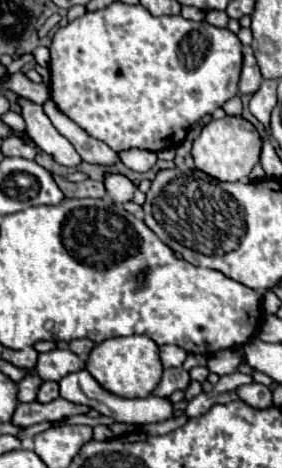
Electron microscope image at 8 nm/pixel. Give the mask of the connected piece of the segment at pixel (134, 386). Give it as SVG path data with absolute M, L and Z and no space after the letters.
M126 336L126 338L108 338L92 348L86 360L86 370L100 382L102 388L116 396L126 398L144 398L148 396L160 376L162 376L162 362L158 356L158 346L148 336Z

